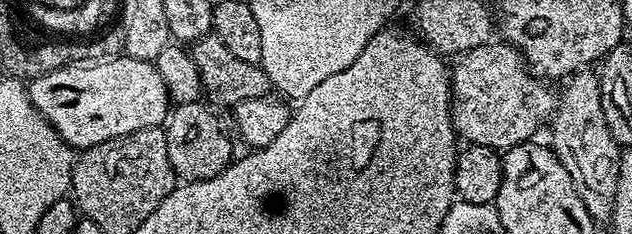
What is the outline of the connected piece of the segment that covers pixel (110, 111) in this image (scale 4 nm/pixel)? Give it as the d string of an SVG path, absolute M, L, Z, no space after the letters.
M114 61L105 65L96 62L66 64L29 81L28 91L30 101L34 103L38 113L58 131L63 142L75 150L91 148L100 142L120 138L136 130L157 128L165 121L172 104L170 95L166 93L164 78L160 78L157 68L153 64L146 67L134 61Z

